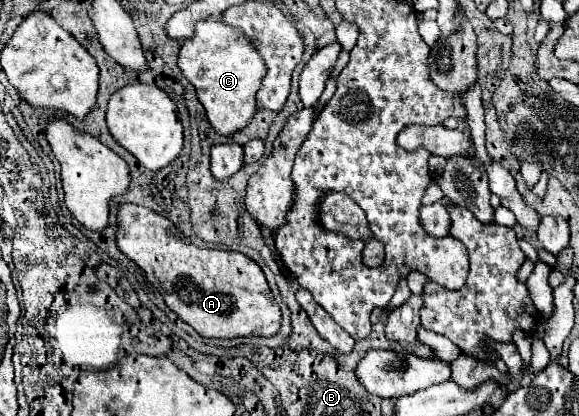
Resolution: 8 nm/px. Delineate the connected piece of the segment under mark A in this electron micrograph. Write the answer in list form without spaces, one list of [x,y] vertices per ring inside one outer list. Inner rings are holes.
[[[122,203],[118,207],[118,231],[116,231],[118,249],[132,259],[148,277],[148,281],[162,293],[166,305],[184,319],[198,335],[210,339],[234,339],[234,337],[270,337],[280,327],[280,307],[274,301],[274,295],[266,283],[266,277],[256,261],[236,251],[218,251],[218,249],[202,249],[192,245],[174,223],[154,211],[134,205]]]

